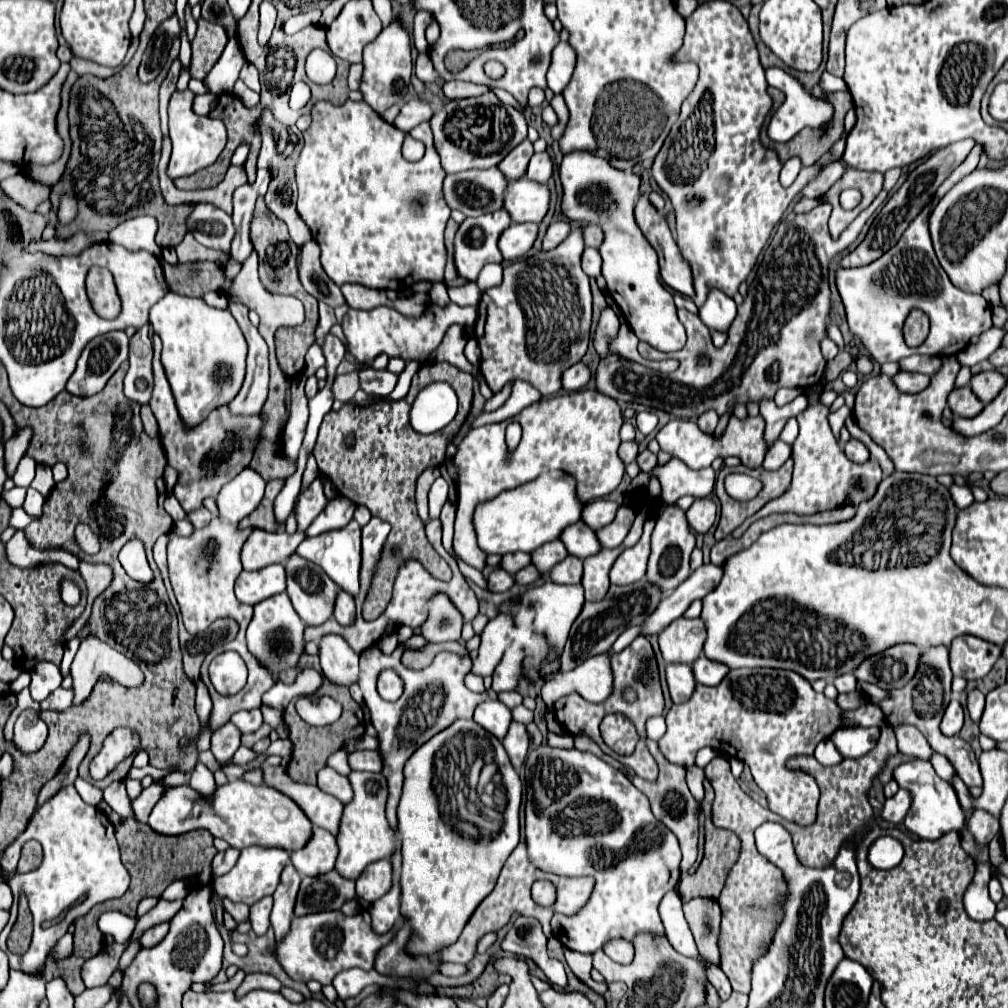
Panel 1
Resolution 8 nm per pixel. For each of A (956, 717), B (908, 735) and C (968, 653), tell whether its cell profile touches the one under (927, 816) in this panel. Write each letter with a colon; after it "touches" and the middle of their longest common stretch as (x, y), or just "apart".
A: apart
B: touches (918, 758)
C: apart

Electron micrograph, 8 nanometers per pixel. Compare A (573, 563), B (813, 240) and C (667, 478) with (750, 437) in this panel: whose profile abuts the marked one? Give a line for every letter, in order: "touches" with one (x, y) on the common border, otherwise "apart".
A: apart
B: touches (684, 418)
C: touches (689, 466)

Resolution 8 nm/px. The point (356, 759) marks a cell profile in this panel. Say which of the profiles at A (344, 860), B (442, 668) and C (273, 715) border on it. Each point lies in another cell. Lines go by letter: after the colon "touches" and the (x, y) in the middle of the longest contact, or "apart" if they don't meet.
A: touches (365, 771)
B: touches (380, 759)
C: apart

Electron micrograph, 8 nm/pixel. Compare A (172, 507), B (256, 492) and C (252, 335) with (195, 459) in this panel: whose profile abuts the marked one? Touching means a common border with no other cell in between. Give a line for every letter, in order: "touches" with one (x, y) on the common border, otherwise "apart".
A: touches (179, 502)
B: touches (230, 480)
C: touches (241, 415)

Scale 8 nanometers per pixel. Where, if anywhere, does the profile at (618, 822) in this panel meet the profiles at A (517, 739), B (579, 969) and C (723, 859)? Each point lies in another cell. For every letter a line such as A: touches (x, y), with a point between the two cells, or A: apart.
A: touches (526, 756)
B: touches (579, 952)
C: touches (678, 881)

